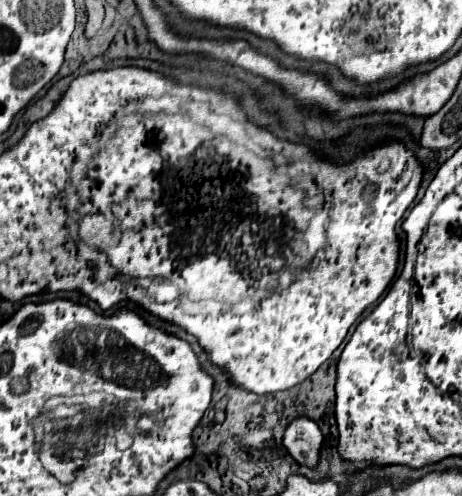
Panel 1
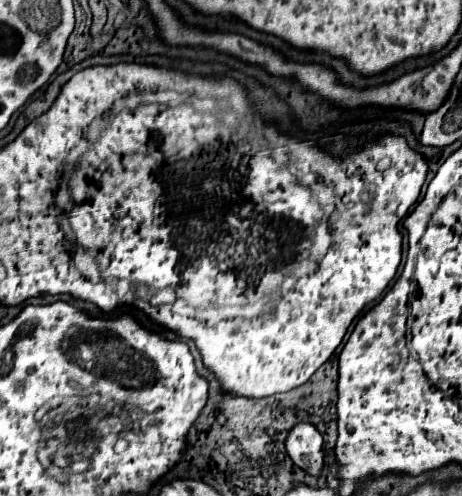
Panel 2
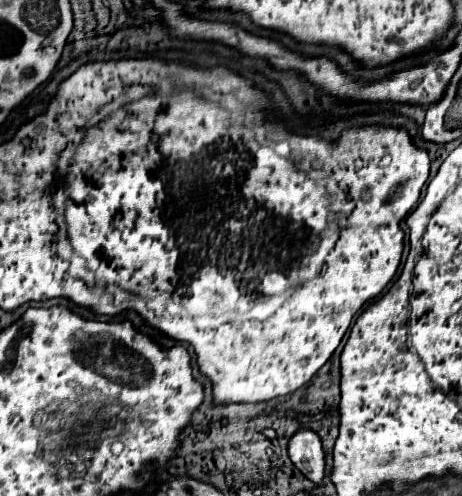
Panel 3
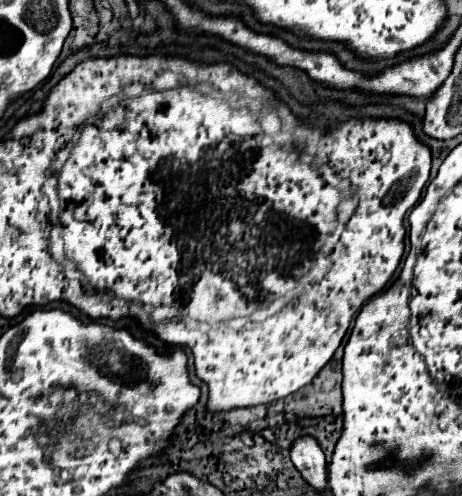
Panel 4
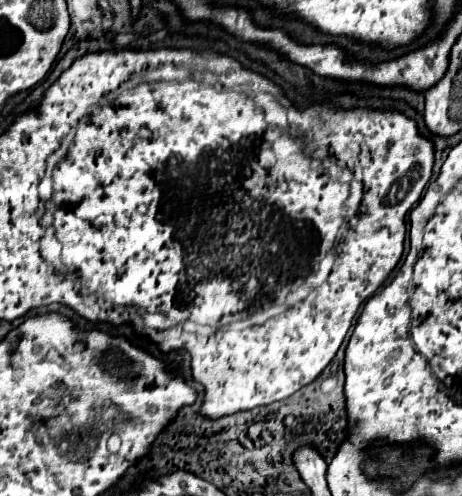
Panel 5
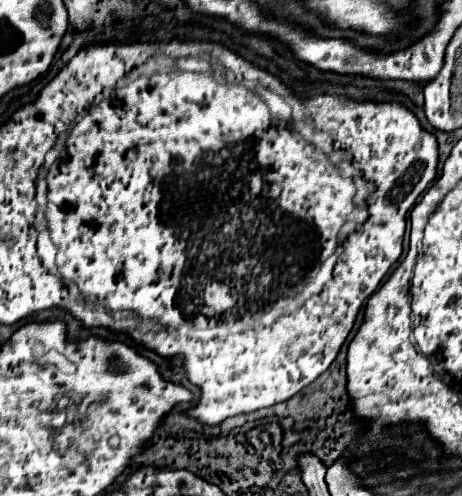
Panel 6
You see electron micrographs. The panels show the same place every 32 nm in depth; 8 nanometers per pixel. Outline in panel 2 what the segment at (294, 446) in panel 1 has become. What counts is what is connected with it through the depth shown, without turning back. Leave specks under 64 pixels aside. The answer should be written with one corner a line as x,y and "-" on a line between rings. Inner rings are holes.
296,424
286,440
286,450
292,462
314,478
320,478
324,466
322,436
312,424

